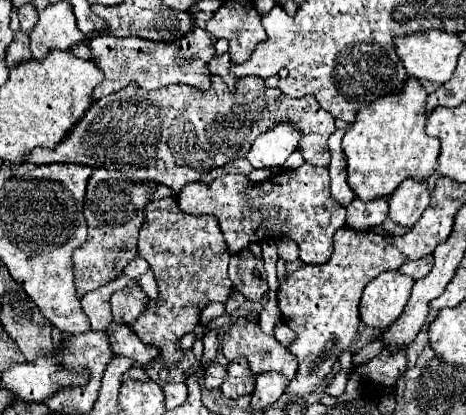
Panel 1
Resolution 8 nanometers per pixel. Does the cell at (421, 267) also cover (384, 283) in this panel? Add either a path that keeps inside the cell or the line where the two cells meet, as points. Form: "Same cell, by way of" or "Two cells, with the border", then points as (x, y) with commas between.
Two cells, with the border (398, 270), (399, 272), (401, 272), (401, 274), (406, 274), (408, 277), (411, 277), (414, 281)

